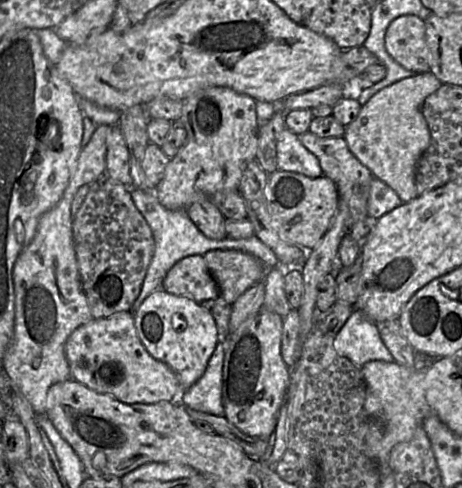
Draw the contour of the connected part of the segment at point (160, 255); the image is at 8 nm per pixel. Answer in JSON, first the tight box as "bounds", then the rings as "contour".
{"bounds":[129,187,279,313],"contour":[[[131,187],[131,190],[129,191],[132,191],[132,200],[150,226],[155,240],[154,254],[144,278],[140,294],[131,308],[132,313],[135,313],[138,310],[140,305],[152,292],[161,288],[162,281],[169,269],[188,256],[204,256],[209,251],[220,249],[239,250],[257,257],[267,270],[276,268],[279,265],[275,253],[256,235],[244,239],[233,239],[230,237],[221,240],[210,239],[197,228],[186,210],[171,210],[164,207],[159,202],[154,190],[139,190]]]}

